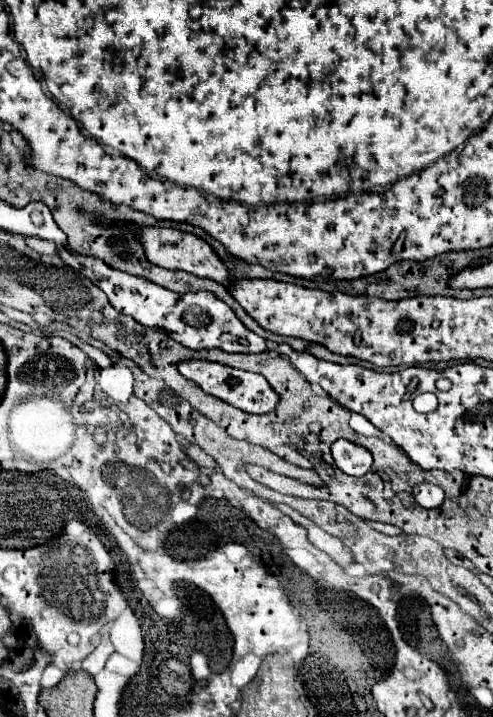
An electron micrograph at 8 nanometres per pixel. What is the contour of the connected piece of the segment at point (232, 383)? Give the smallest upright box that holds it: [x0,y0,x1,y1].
[177,360,279,414]

